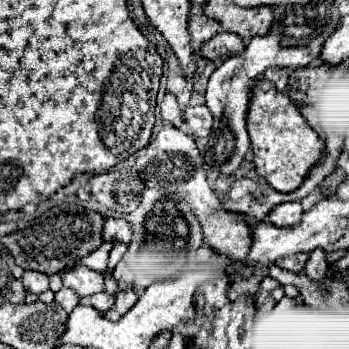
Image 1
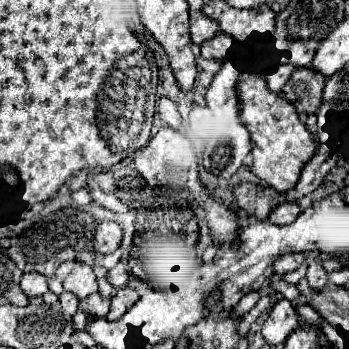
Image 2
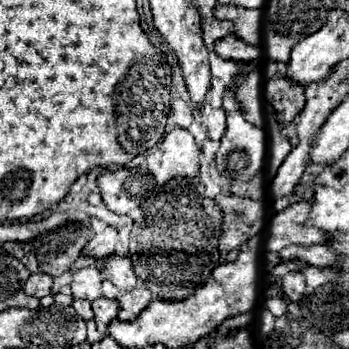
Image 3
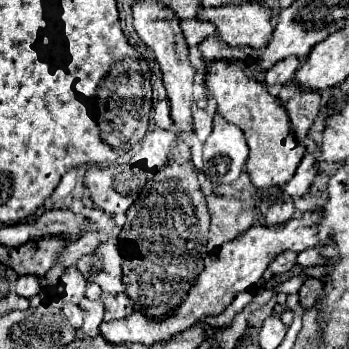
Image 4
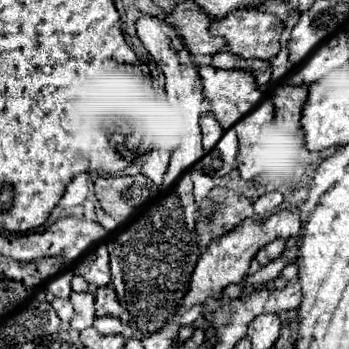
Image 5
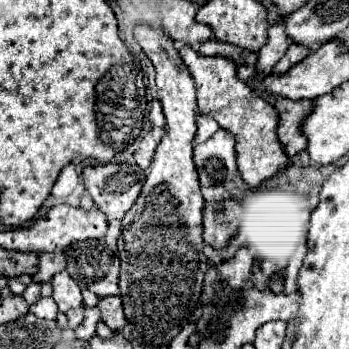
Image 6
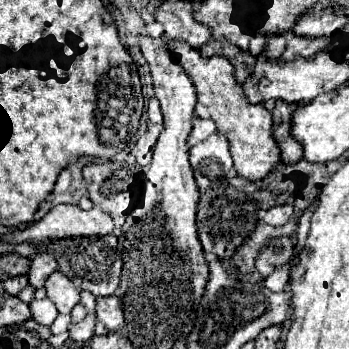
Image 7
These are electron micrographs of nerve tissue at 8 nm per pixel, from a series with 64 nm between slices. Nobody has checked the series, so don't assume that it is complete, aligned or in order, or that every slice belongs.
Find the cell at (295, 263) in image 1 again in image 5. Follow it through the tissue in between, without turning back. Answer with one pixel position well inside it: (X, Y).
(268, 253)

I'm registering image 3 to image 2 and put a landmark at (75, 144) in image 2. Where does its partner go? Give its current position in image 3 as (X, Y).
(91, 144)

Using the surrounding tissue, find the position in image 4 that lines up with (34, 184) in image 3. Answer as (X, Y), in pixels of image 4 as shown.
(19, 184)

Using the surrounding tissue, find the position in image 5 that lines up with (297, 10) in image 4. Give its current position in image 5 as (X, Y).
(307, 20)

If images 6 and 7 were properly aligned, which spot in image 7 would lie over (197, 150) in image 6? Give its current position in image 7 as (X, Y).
(197, 150)

